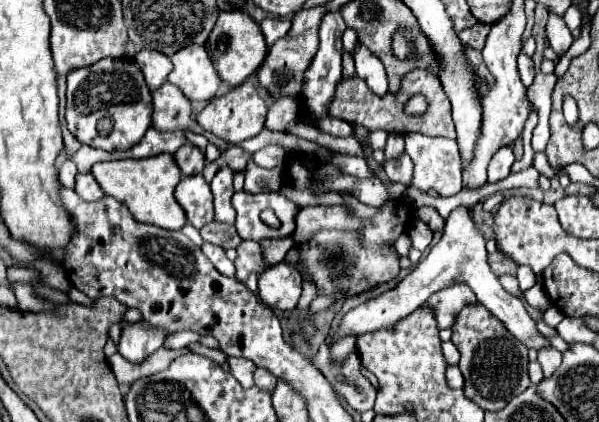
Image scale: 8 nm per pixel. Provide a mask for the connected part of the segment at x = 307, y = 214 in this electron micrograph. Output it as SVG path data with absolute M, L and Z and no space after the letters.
M314 205L314 207L304 207L298 213L296 227L298 227L296 237L304 241L318 229L354 229L354 223L352 219L346 217L344 209L338 205L334 207Z

